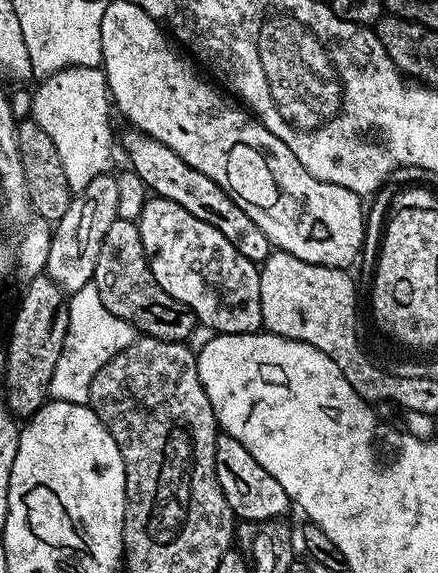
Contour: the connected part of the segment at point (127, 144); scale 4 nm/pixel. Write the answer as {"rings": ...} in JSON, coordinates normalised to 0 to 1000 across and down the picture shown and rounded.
{"rings":[[[290,225],[281,236],[281,264],[299,283],[292,284],[297,297],[308,298],[313,309],[322,309],[338,335],[400,351],[443,379],[454,379],[459,386],[500,400],[568,455],[596,462],[614,450],[623,436],[619,422],[614,414],[605,414],[605,407],[596,407],[596,400],[587,400],[587,393],[578,393],[578,379],[541,365],[525,340],[507,326],[477,316],[468,302],[450,302],[450,295],[422,288],[422,281],[413,281],[413,274],[404,274],[395,260],[368,253],[368,246],[340,239],[329,229]]]}

